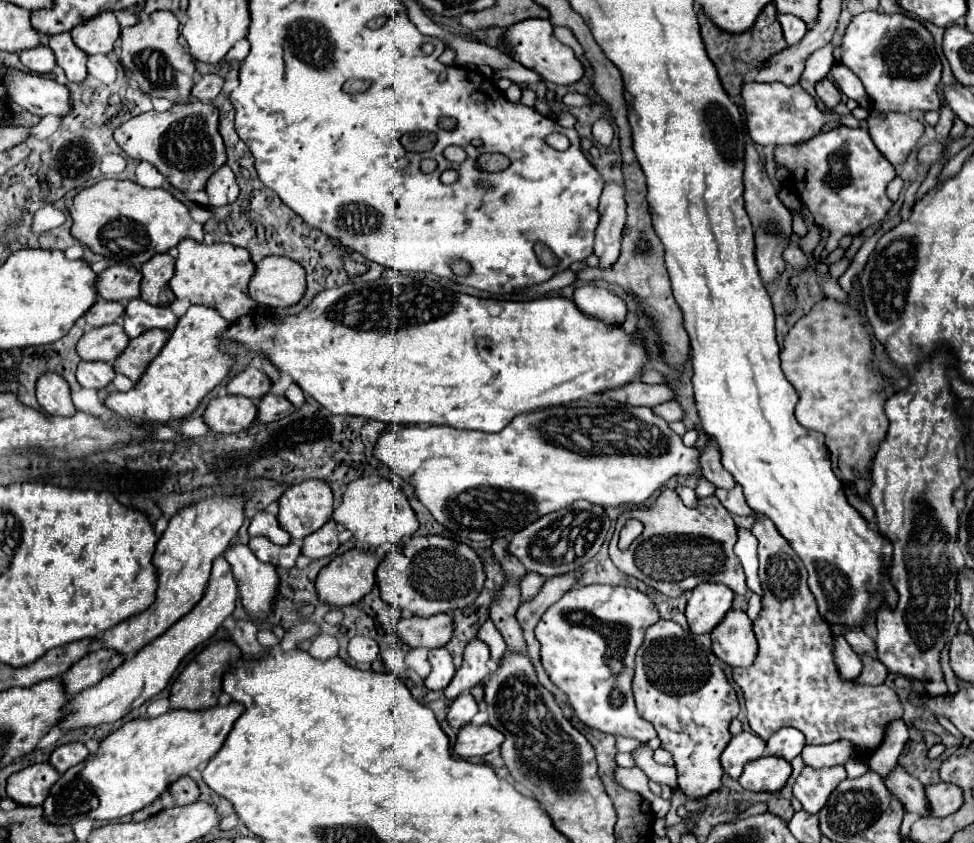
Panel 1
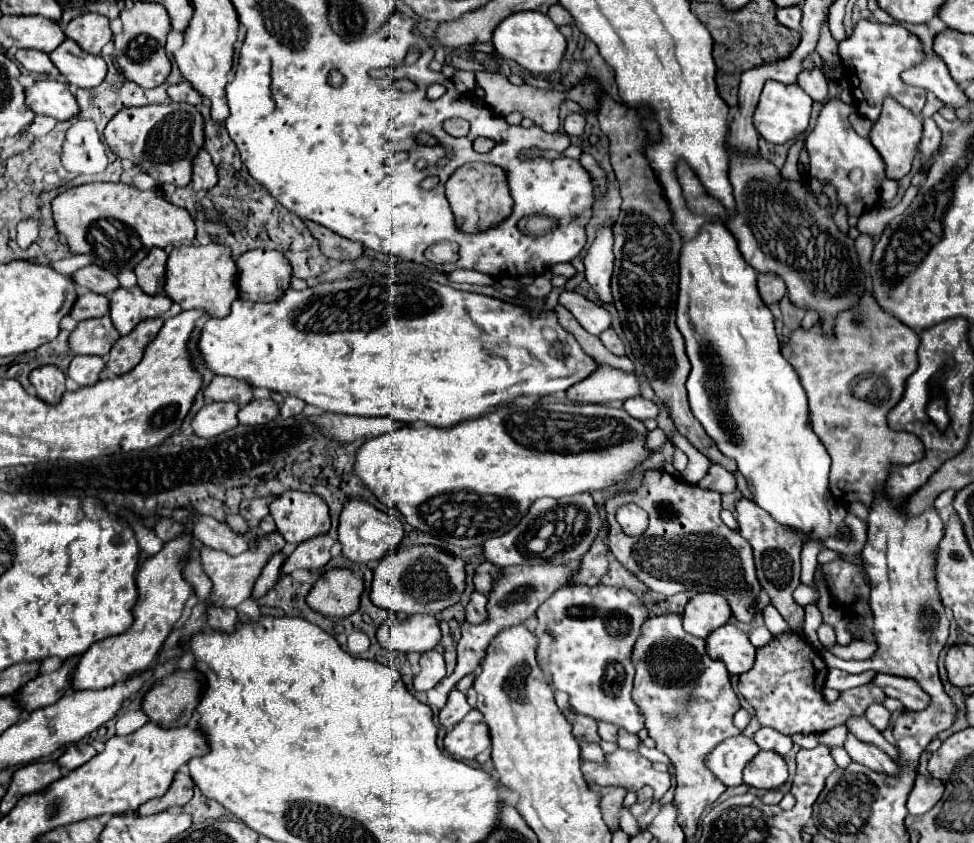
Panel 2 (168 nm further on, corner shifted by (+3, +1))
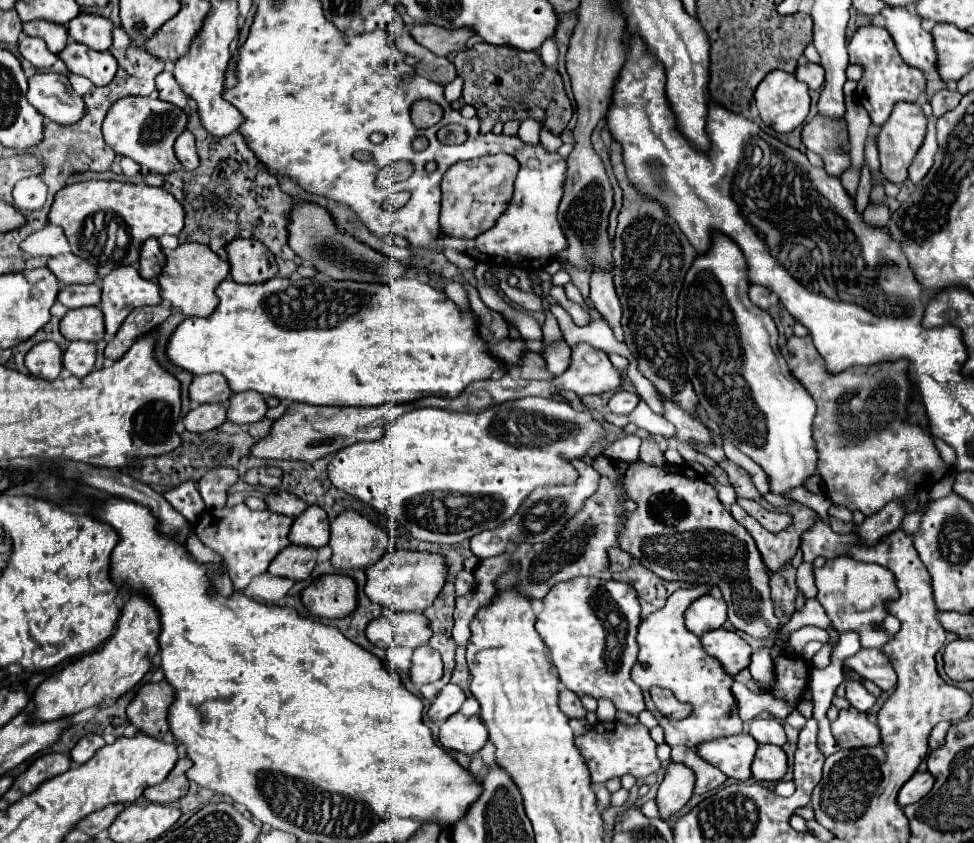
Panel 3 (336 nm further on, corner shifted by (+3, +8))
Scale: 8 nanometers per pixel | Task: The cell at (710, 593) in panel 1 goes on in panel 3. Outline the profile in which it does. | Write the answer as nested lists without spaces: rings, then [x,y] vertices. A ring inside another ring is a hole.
[[[710,594],[700,596],[686,610],[686,628],[702,636],[710,630],[718,630],[726,622],[726,602],[722,598],[714,598]]]

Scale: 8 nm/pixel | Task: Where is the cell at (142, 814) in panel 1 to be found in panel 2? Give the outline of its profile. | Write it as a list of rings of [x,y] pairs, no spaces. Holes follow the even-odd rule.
[[[180,769],[174,777],[174,783],[170,785],[170,789],[166,791],[166,795],[162,799],[152,799],[150,803],[144,803],[140,809],[138,809],[138,815],[146,817],[146,815],[154,815],[154,813],[160,813],[160,811],[166,811],[170,807],[182,807],[186,805],[194,795],[194,781],[188,773],[188,769]]]

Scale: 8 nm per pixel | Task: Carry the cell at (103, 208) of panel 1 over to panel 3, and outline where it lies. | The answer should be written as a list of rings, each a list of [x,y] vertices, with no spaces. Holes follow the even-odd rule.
[[[86,180],[64,186],[56,194],[48,218],[52,224],[62,226],[76,256],[96,266],[108,264],[110,268],[136,264],[140,246],[148,238],[178,234],[184,228],[184,210],[170,192],[146,184],[114,180]]]

